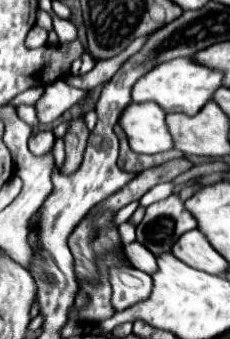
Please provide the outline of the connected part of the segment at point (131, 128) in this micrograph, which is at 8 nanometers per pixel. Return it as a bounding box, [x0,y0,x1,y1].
[119,103,173,155]

